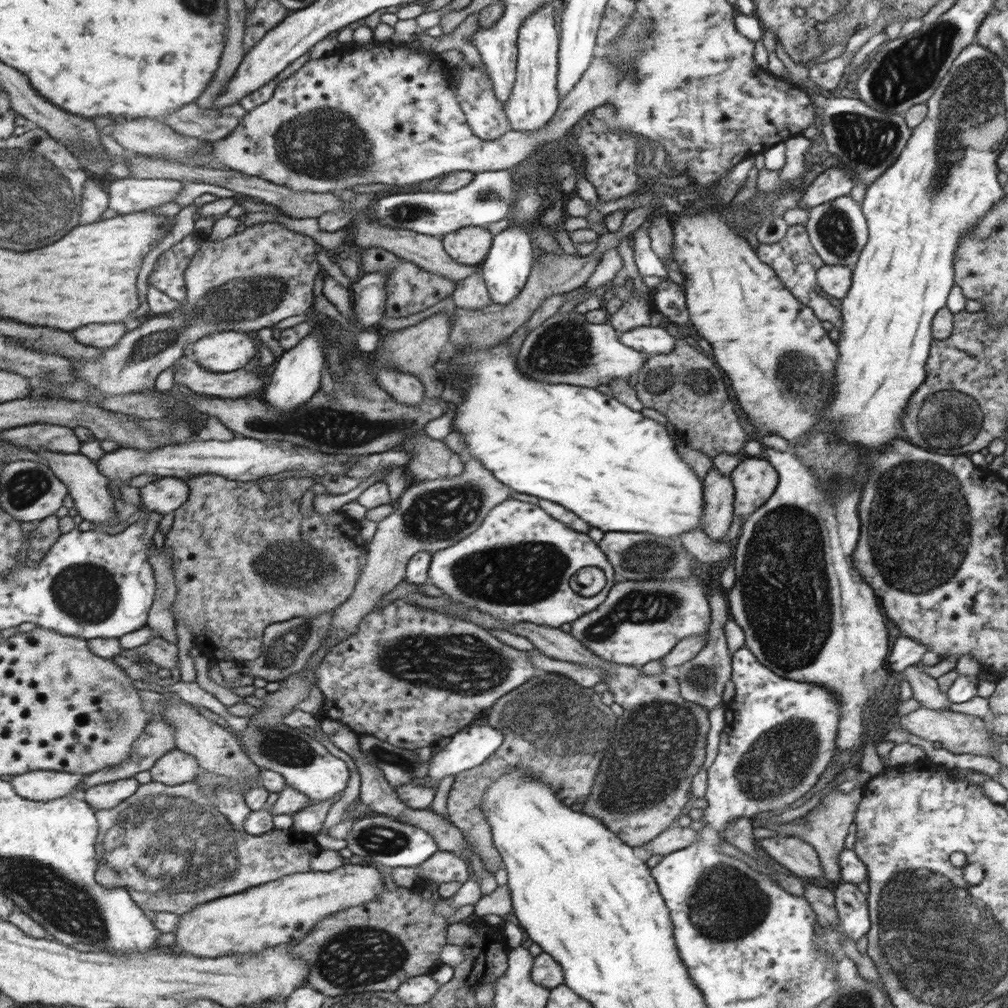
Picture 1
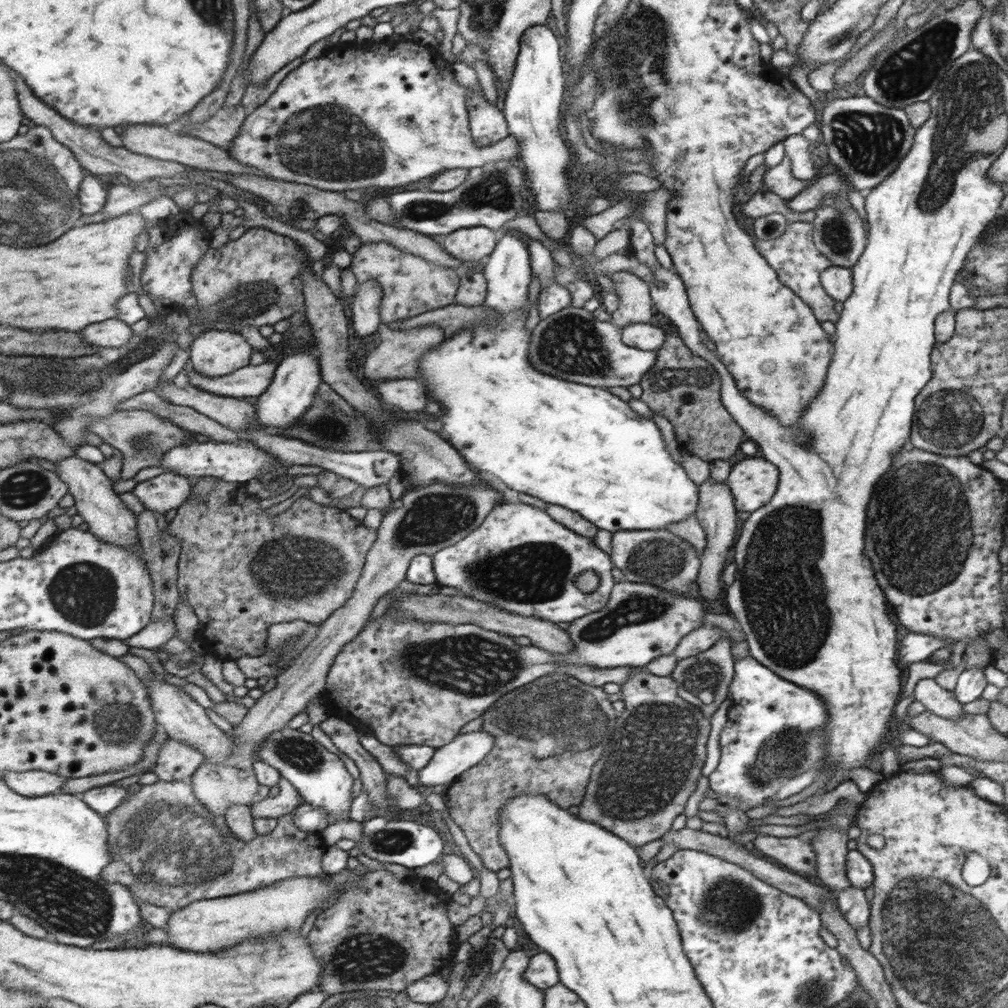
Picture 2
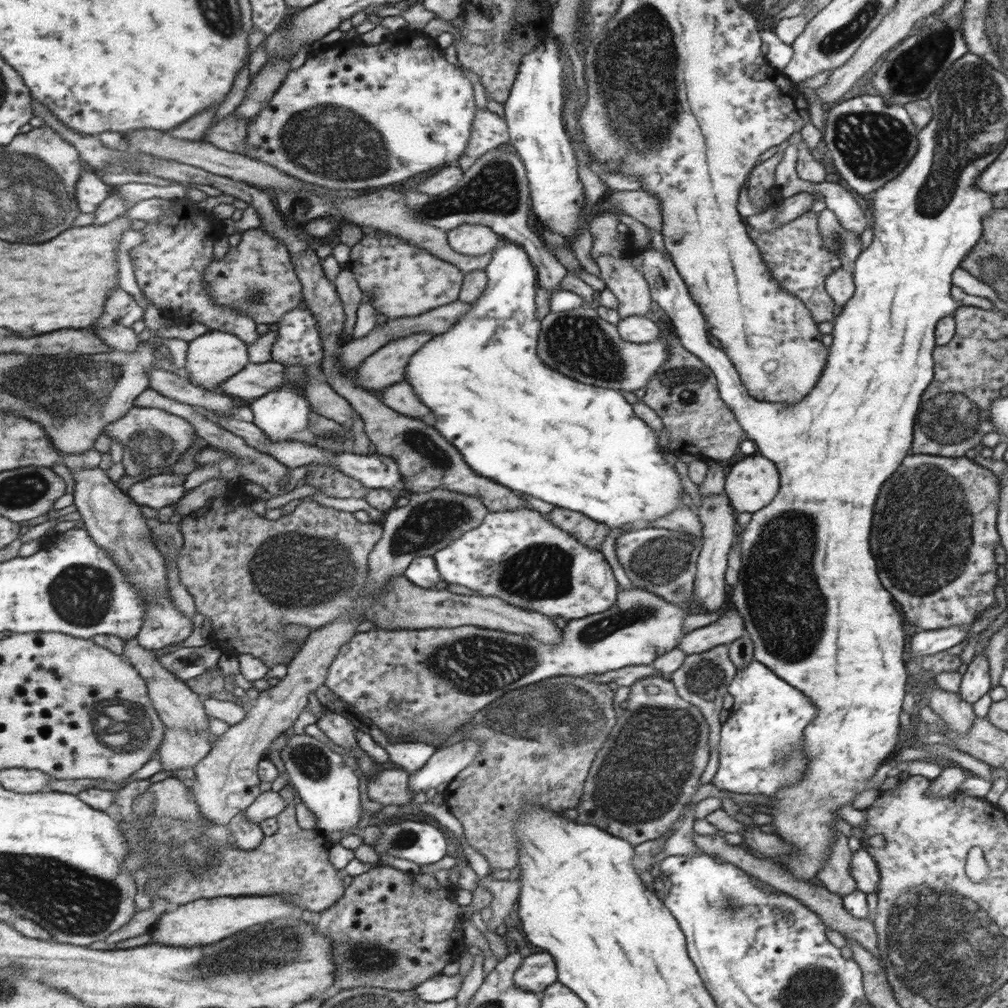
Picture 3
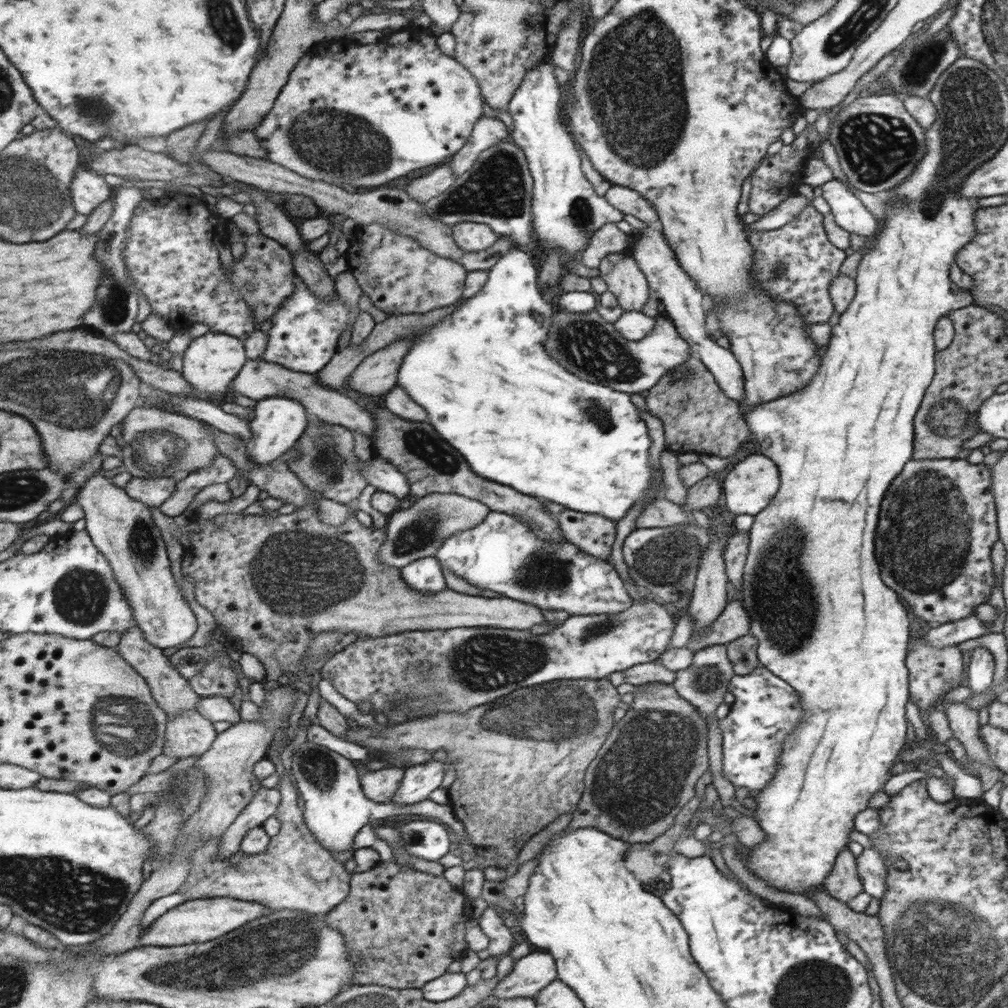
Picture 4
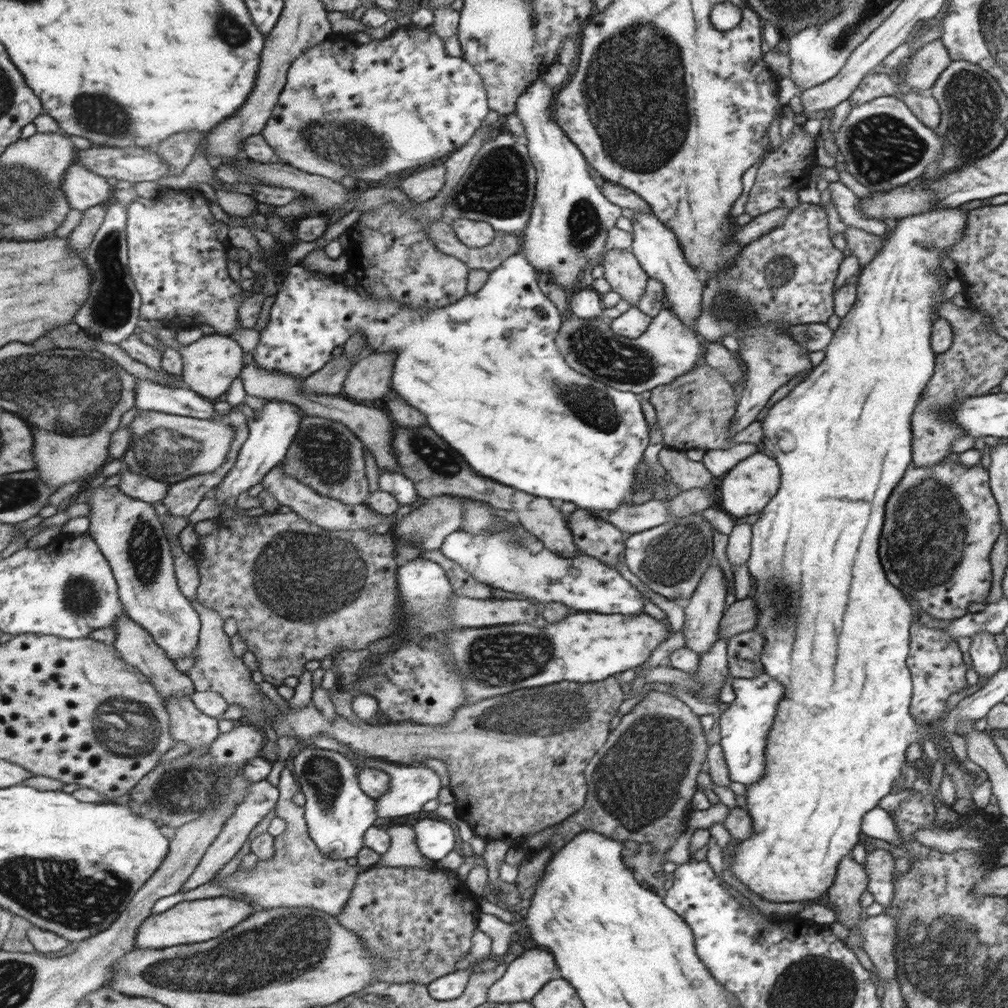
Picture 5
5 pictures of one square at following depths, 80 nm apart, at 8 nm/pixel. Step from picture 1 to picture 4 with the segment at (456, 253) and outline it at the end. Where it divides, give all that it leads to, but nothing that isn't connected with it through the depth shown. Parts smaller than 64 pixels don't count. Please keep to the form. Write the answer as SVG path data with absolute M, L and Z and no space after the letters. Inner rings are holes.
M458 222L450 229L456 245L469 252L488 249L498 239L487 225L478 222Z

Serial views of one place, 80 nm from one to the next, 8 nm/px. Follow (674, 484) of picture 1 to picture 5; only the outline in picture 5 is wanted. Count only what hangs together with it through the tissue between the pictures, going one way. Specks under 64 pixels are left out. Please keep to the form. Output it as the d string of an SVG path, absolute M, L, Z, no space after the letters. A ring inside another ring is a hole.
M517 252L509 258L505 258L500 266L488 274L488 280L477 292L471 295L466 294L453 304L427 310L402 306L390 298L378 300L372 298L368 293L365 299L362 299L353 288L345 286L338 277L320 276L320 274L310 272L300 264L288 266L287 271L282 275L281 287L276 287L277 295L270 310L270 318L266 327L260 331L262 334L260 345L253 354L253 360L257 361L262 369L281 371L294 377L306 379L321 370L334 355L340 352L353 336L353 333L361 333L364 336L364 346L367 346L367 350L369 350L367 353L385 352L387 350L397 354L397 368L394 364L393 373L390 377L391 389L395 397L399 397L407 406L411 406L411 408L415 406L417 410L421 410L427 418L425 424L436 431L450 447L453 447L457 452L461 450L459 454L463 456L465 462L477 475L513 487L525 494L548 499L555 498L555 500L562 500L562 502L572 502L577 509L616 510L618 506L624 504L624 501L629 500L631 486L634 486L634 478L638 474L638 465L641 465L639 460L641 460L641 456L644 456L643 450L647 446L647 424L643 420L643 412L641 412L639 402L637 402L638 396L635 396L635 393L615 390L588 376L581 376L577 371L571 370L567 366L568 363L563 362L563 358L555 350L556 332L560 328L562 318L559 318L555 306L537 290L535 270L523 257L521 252Z

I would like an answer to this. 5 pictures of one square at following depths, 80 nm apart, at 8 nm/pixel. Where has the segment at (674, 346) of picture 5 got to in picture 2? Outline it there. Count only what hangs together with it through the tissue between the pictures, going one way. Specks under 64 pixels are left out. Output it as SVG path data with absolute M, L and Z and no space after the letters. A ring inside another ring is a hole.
M565 307L540 320L532 330L532 341L529 342L531 365L543 374L551 374L555 378L565 379L567 382L576 382L587 386L606 389L609 386L627 387L637 384L645 374L649 373L656 362L659 351L641 350L639 347L629 346L620 338L620 328L615 324L593 318L593 313L585 309Z

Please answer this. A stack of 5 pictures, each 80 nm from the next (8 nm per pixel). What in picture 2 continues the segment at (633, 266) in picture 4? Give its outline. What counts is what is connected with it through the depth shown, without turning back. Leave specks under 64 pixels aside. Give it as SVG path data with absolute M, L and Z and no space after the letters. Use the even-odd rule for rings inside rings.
M615 272L611 273L611 275L607 275L607 277L609 277L613 283L619 299L618 307L610 313L610 322L619 328L623 328L634 322L649 323L653 304L648 283L637 278L637 276L634 276L631 272Z

